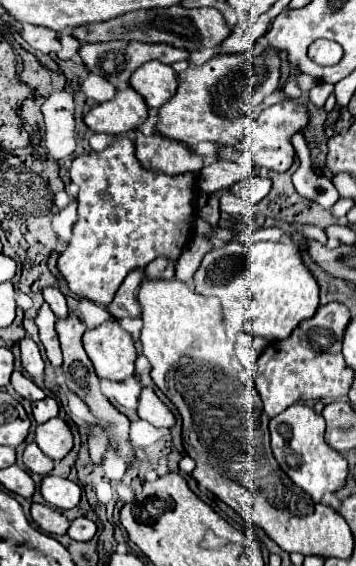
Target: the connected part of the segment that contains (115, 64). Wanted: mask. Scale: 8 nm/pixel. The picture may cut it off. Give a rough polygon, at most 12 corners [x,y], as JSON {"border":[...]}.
{"border":[[126,40],[82,42],[92,74],[116,88],[148,60],[174,64],[188,50]]}

